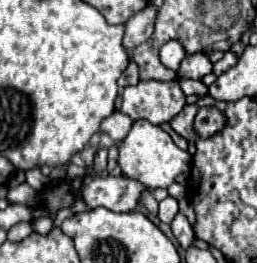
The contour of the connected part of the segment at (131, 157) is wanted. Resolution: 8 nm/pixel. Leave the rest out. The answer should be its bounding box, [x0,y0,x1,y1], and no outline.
[119,120,191,188]

